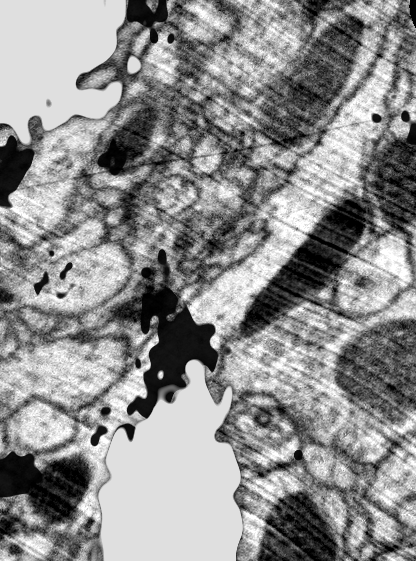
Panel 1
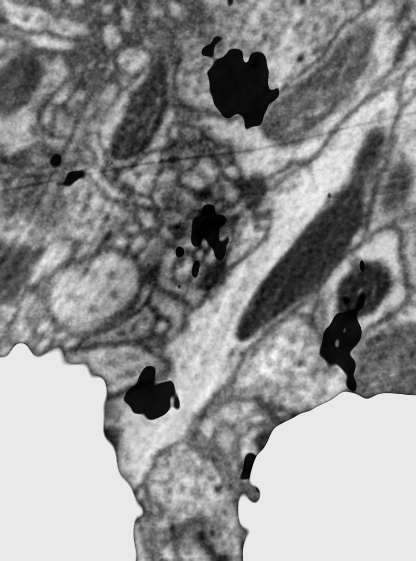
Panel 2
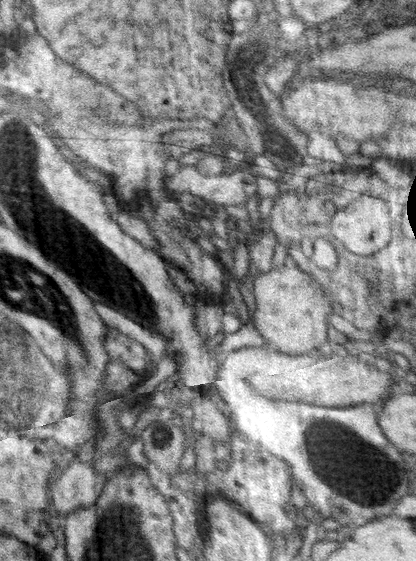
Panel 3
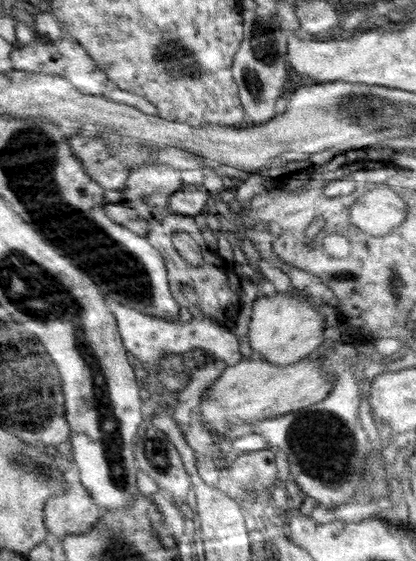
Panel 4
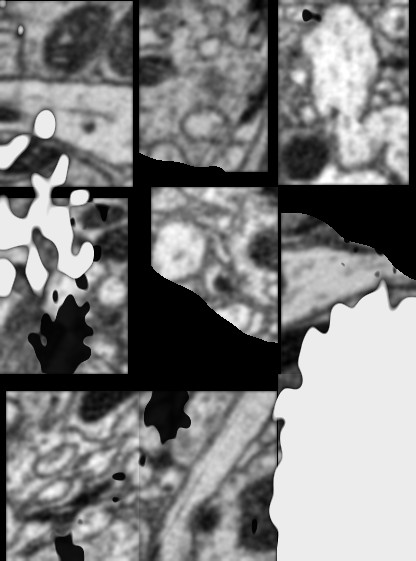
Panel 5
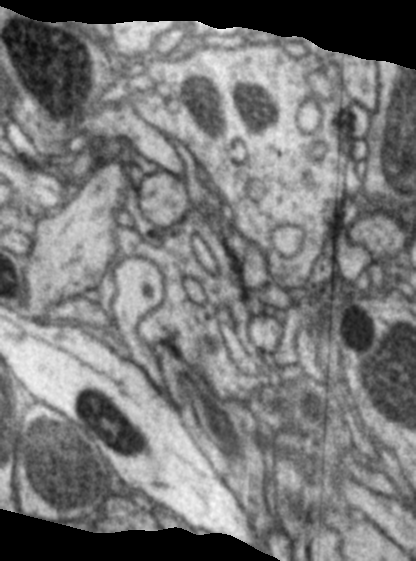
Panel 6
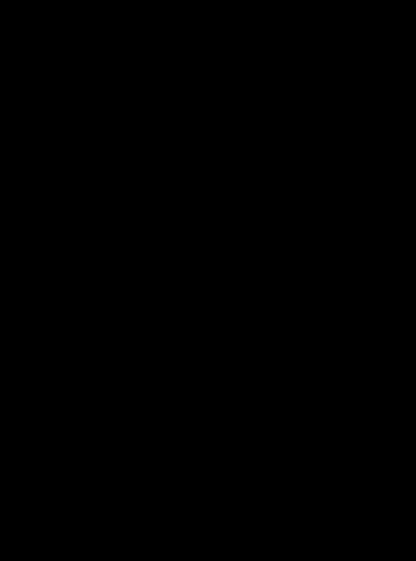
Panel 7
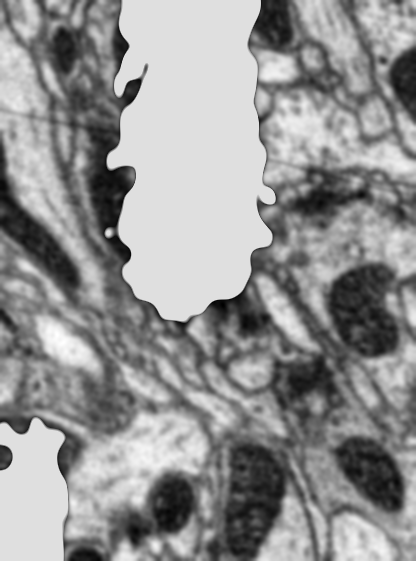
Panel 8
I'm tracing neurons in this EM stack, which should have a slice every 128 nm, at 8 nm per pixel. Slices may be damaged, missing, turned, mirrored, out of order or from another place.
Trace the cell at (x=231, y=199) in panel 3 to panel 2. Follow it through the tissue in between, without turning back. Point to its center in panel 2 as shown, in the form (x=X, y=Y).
(x=205, y=172)

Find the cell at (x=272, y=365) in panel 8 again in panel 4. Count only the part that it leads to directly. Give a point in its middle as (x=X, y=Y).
(x=282, y=327)

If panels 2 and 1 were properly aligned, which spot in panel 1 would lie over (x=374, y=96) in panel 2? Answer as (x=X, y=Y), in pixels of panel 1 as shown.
(x=362, y=98)

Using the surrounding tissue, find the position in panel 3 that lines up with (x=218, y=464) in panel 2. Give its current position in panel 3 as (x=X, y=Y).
(x=212, y=457)

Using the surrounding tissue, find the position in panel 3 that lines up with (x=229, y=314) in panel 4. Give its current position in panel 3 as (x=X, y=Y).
(x=225, y=300)

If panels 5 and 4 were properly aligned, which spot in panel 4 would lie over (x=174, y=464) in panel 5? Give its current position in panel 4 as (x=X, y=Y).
(x=164, y=172)

